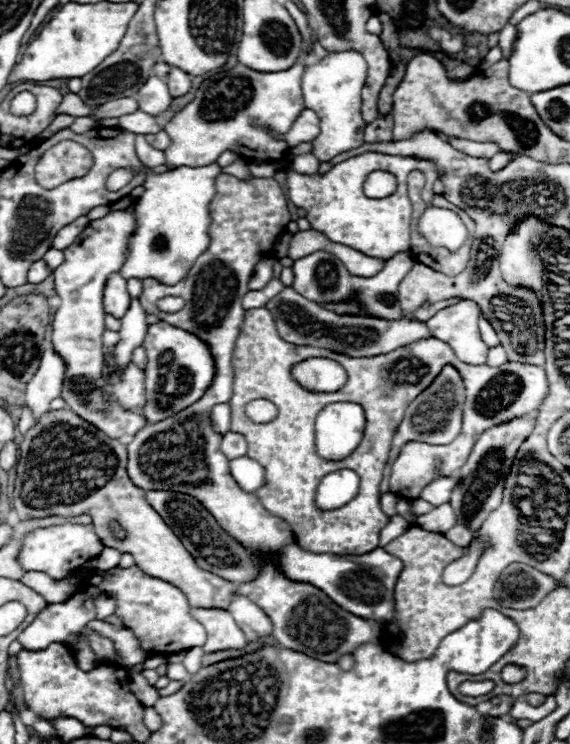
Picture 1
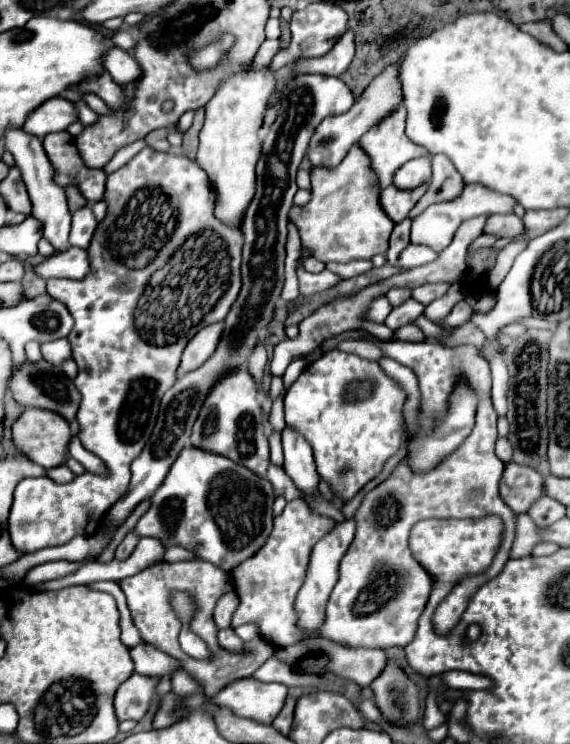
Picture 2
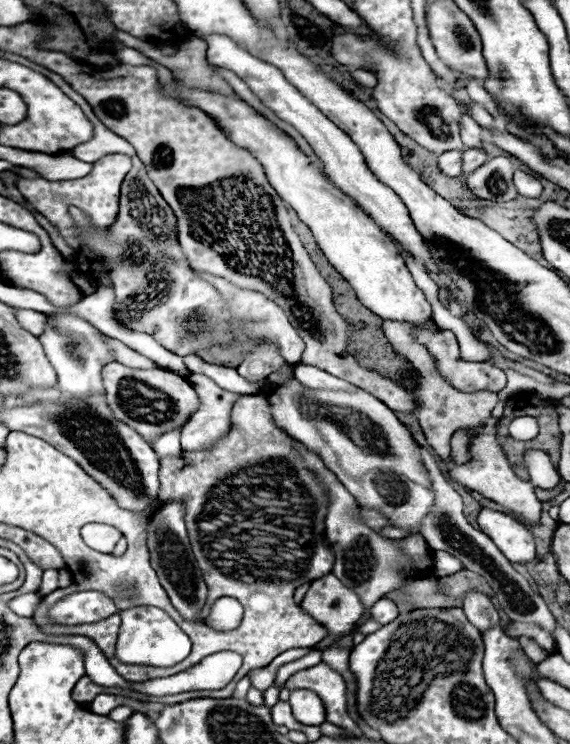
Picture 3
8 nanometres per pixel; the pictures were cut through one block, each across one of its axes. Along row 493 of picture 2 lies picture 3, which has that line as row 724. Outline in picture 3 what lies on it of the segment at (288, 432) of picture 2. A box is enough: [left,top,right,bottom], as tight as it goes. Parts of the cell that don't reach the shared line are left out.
[288,690,326,726]

